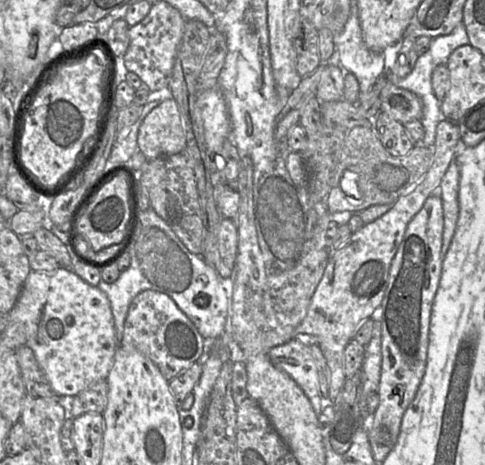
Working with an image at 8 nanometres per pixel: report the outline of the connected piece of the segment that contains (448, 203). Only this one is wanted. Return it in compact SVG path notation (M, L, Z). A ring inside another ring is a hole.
M454 159L444 177L442 178L438 192L441 194L444 211L444 231L442 257L445 257L454 236L459 217L459 184L460 168Z

